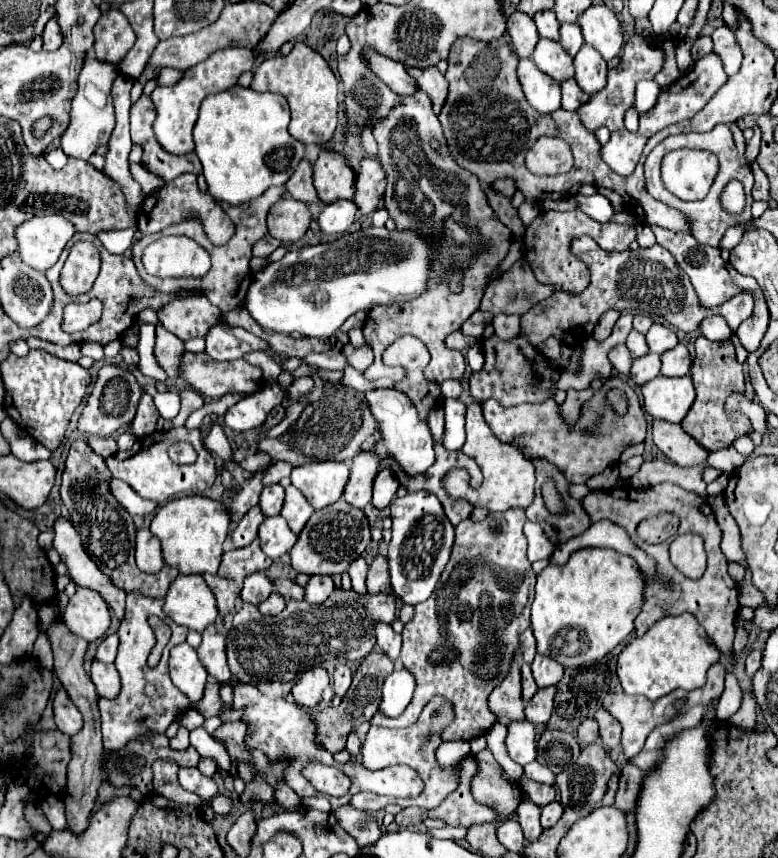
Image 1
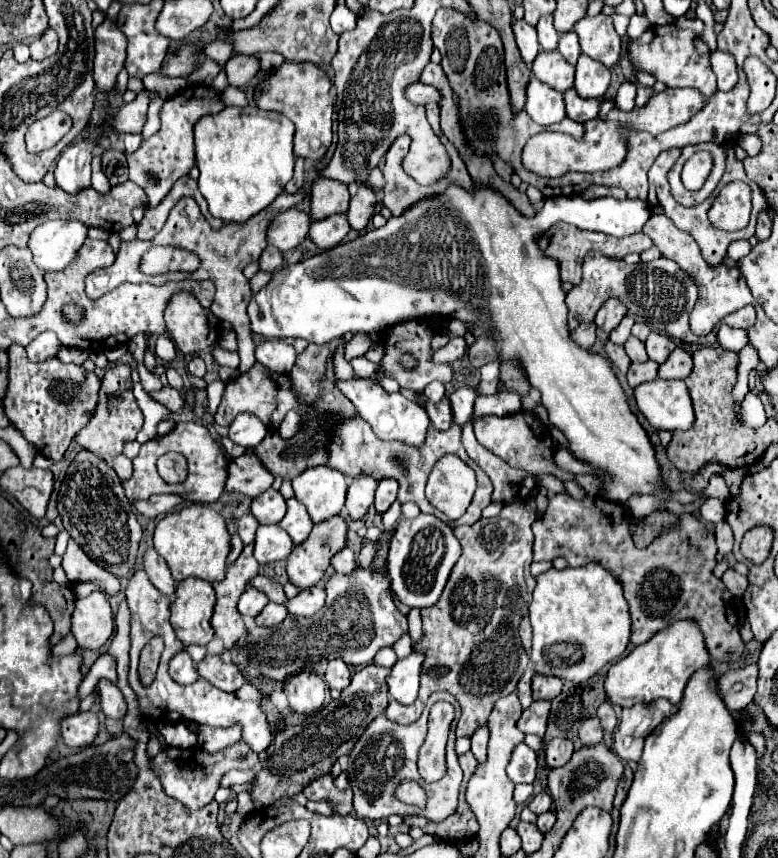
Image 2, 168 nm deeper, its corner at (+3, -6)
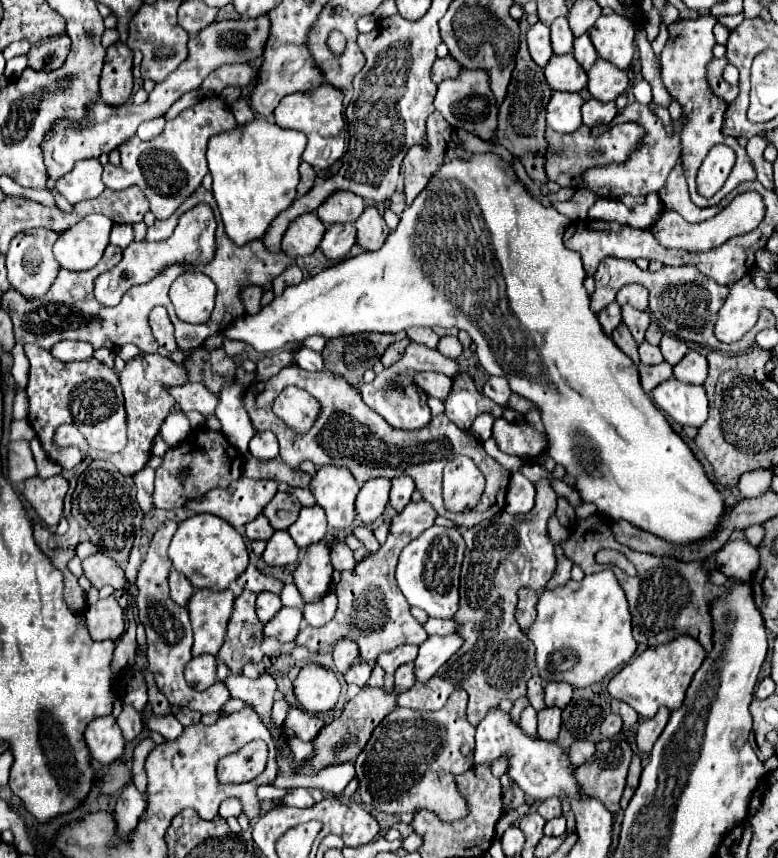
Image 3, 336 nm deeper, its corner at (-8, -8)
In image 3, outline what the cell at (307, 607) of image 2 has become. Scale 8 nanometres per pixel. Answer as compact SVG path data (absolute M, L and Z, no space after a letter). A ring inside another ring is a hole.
M328 592L318 602L310 602L304 606L304 622L310 626L324 626L326 622L332 620L332 616L336 614L336 608L338 608L336 594Z

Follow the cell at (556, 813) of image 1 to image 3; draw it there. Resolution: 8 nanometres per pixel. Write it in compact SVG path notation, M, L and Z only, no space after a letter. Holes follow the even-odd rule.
M558 816L558 818L552 818L550 822L546 822L546 828L544 828L546 836L564 836L564 832L566 832L564 816Z

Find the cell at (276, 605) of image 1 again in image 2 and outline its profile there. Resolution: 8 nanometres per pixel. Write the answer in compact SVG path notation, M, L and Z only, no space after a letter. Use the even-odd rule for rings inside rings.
M269 602L269 604L261 610L261 614L255 618L255 624L257 624L257 626L267 626L267 628L279 626L279 624L285 620L285 616L287 616L287 608L285 608L283 604L273 604L273 602Z

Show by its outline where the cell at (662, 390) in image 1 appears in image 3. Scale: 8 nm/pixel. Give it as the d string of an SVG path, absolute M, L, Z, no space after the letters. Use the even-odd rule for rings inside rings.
M670 378L654 388L652 398L654 404L680 426L700 428L708 420L708 398L702 386Z

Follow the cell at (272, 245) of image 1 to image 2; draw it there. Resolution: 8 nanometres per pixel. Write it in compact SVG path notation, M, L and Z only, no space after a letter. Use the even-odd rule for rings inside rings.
M273 246L265 248L265 252L263 252L263 256L261 256L259 262L261 262L261 270L269 272L269 274L275 274L277 270L281 270L285 266L283 254L277 248L273 248Z

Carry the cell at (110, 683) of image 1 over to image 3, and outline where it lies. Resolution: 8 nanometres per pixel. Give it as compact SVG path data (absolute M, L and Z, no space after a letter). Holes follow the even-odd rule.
M124 704L122 712L120 712L120 716L118 716L118 726L120 726L120 730L122 730L122 734L124 734L124 738L126 738L128 742L140 736L140 732L142 732L142 718L140 718L140 714L136 712L134 706Z

